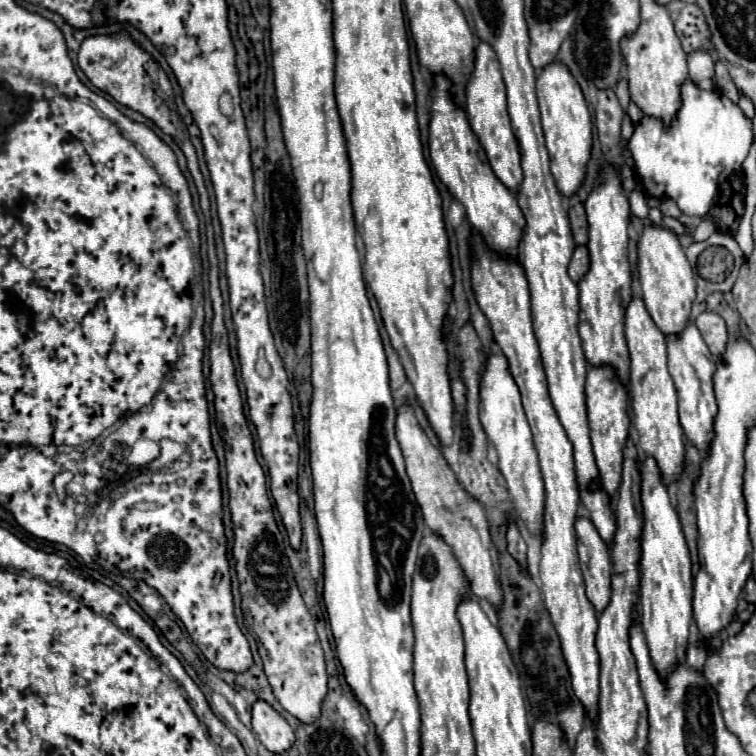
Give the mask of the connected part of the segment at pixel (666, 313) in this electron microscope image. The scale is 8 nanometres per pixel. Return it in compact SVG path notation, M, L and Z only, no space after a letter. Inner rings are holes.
M645 225L637 243L637 253L643 303L649 315L665 335L679 333L683 325L687 325L687 321L691 319L691 305L695 301L695 277L677 235L665 227Z

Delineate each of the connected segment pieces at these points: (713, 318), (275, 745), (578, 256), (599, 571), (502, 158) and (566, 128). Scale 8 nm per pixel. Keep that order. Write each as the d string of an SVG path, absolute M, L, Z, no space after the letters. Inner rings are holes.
M703 311L697 319L695 319L695 325L699 327L709 351L713 355L721 355L725 351L725 345L727 345L727 329L725 329L725 321L713 313L713 311Z
M257 699L251 707L253 733L273 753L285 753L295 739L291 725L263 699Z
M577 247L573 257L571 257L571 263L569 263L569 277L573 283L577 283L583 273L587 273L589 269L589 253L585 247Z
M577 517L577 551L587 587L587 597L597 611L603 611L611 599L611 573L613 563L609 547L599 537L597 529L587 517Z
M479 41L475 47L475 69L465 85L465 109L467 109L467 119L471 129L475 131L475 135L479 137L479 143L483 145L487 159L491 163L493 173L499 177L499 181L511 189L517 191L523 173L521 173L521 155L519 155L519 145L515 141L515 135L511 131L511 121L509 121L509 113L507 113L507 103L505 103L505 83L501 77L501 69L499 69L499 61L497 55L493 51L491 45L487 45L485 41Z
M559 59L545 65L537 75L537 99L541 109L543 133L551 157L551 173L563 195L573 195L575 189L583 183L585 165L591 155L591 115L583 99L581 87L571 75L569 67Z

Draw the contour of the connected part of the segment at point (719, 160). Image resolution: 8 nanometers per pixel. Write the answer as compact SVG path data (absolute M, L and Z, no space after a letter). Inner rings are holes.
M691 79L681 85L681 107L671 123L643 117L629 139L635 171L651 197L673 199L685 215L703 217L713 205L719 183L741 171L753 145L753 123L723 91L705 91Z

